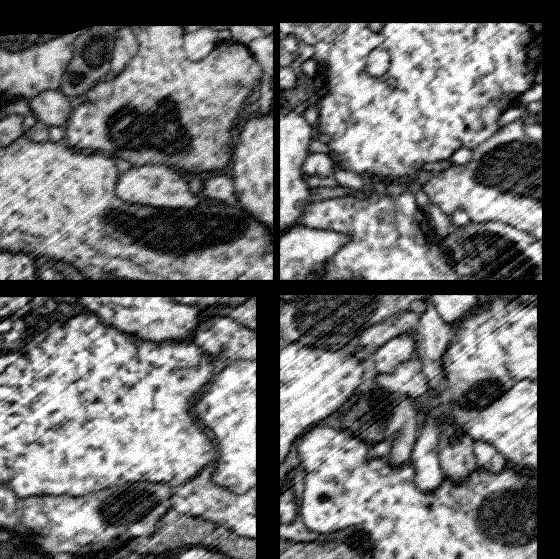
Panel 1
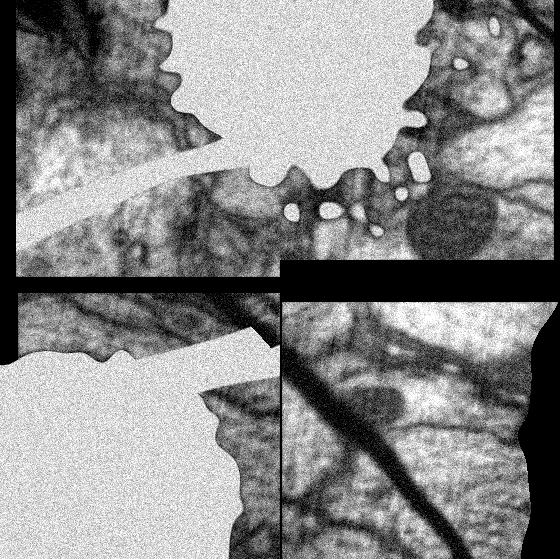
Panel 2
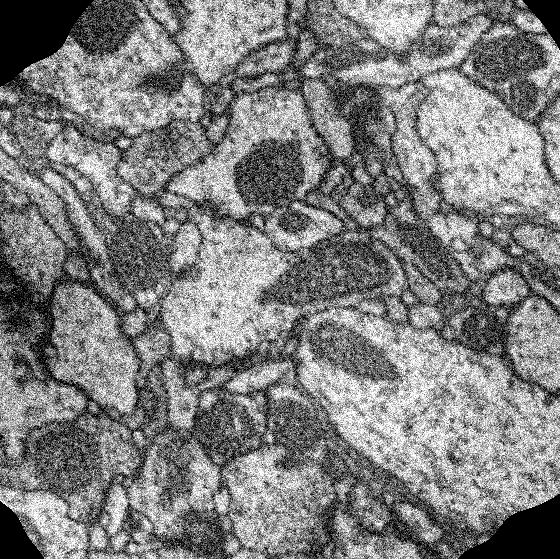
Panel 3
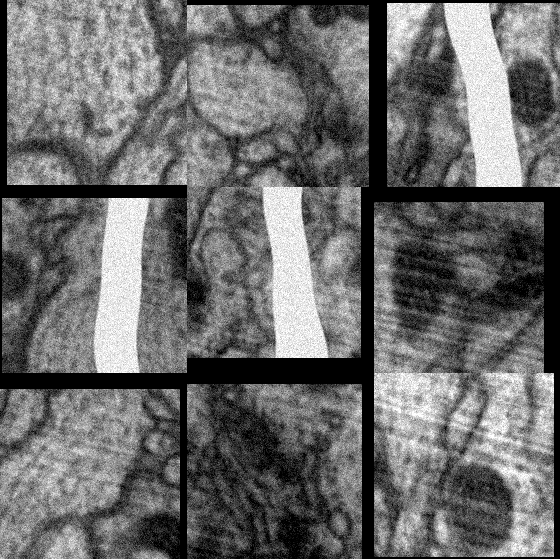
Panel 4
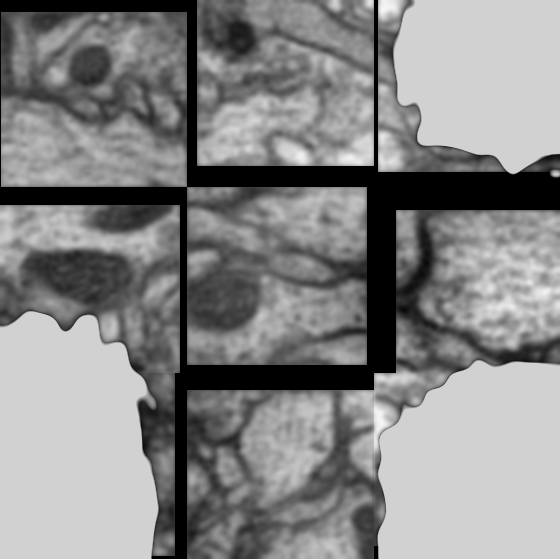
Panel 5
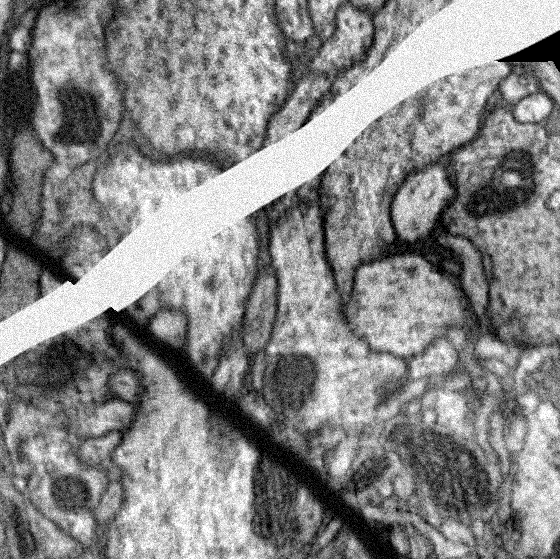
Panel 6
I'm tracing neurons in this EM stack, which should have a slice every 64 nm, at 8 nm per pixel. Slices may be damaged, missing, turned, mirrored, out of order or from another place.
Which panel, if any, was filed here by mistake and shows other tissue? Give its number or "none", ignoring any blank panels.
3

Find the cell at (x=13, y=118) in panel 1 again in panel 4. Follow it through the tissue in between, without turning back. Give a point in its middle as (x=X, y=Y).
(x=158, y=408)

